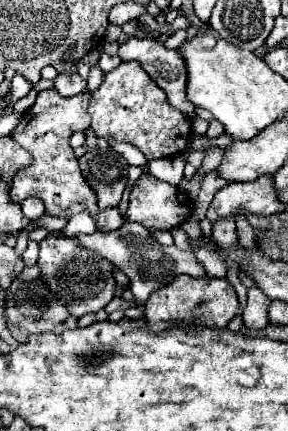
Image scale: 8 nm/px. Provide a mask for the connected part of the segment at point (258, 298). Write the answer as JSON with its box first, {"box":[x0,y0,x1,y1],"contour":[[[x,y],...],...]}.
{"box":[242,286,271,330],"contour":[[[252,286],[248,288],[248,304],[242,312],[244,316],[244,326],[252,328],[252,330],[262,330],[269,325],[268,318],[269,305],[271,299],[268,298],[259,288]]]}

